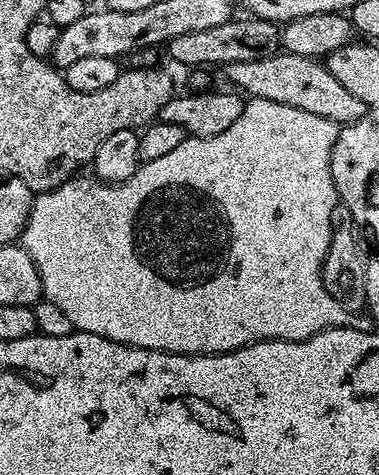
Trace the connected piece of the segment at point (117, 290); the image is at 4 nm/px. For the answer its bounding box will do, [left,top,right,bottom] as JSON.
[20,103,344,355]

